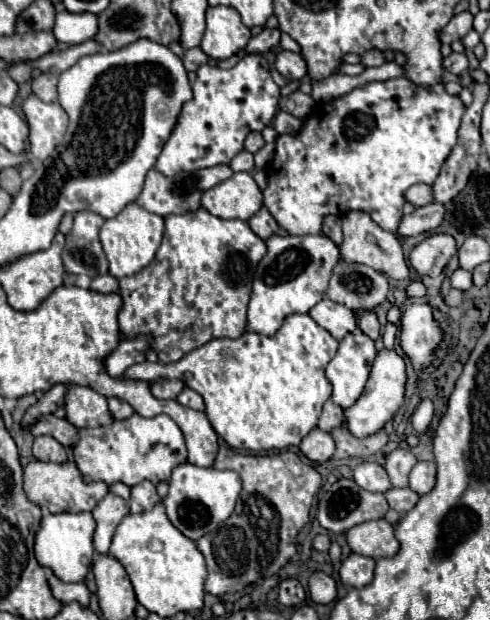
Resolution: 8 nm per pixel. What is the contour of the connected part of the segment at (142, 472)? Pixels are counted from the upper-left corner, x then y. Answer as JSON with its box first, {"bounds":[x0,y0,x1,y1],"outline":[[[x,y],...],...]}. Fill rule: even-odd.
{"bounds":[72,413,188,487],"outline":[[[137,413],[106,427],[78,429],[78,441],[74,443],[72,453],[86,481],[104,481],[108,485],[120,481],[128,487],[138,485],[144,479],[154,485],[168,481],[172,469],[188,457],[182,431],[176,429],[176,423],[170,417],[162,414],[144,418]]]}

